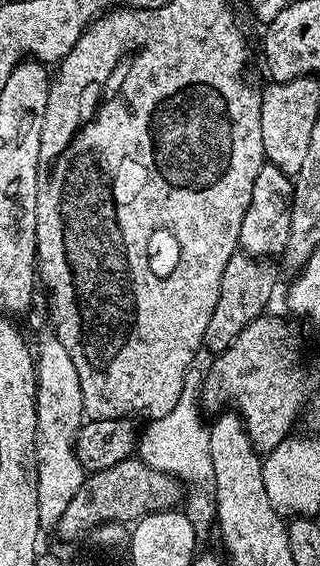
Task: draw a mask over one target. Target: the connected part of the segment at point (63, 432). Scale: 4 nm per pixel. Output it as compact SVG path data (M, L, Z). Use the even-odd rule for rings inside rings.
M46 331L38 337L36 345L36 372L38 394L36 395L36 459L38 460L38 482L36 483L36 507L40 511L42 529L53 530L72 495L88 476L75 453L77 433L84 422L80 375L64 351L64 345L53 331Z

